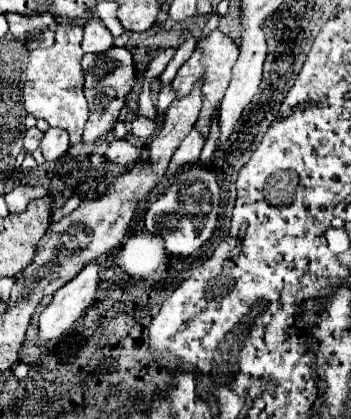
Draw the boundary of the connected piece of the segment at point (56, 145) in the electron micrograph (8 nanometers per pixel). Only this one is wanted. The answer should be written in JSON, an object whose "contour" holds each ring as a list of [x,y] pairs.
{"contour":[[[50,127],[44,133],[44,139],[40,143],[40,151],[42,151],[46,161],[56,161],[56,159],[64,157],[64,153],[68,149],[70,149],[70,139],[68,139],[68,133],[64,129]]]}

